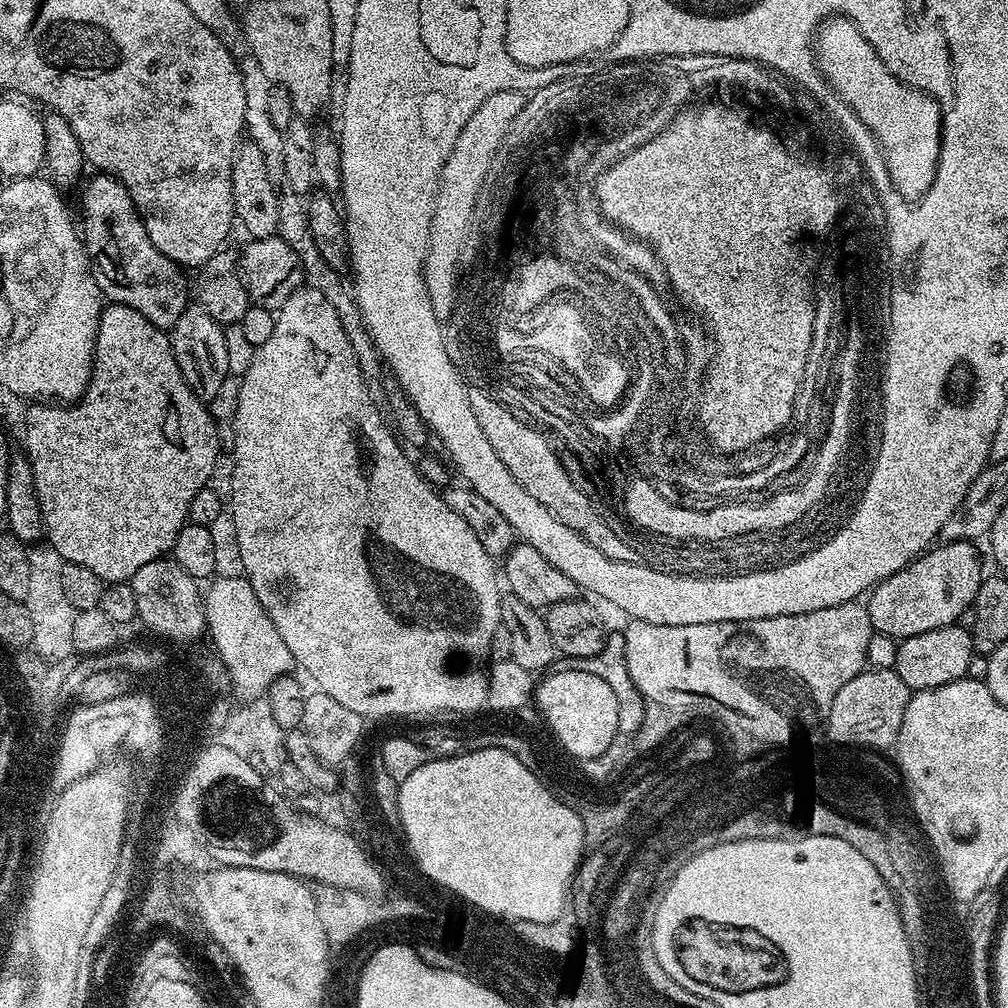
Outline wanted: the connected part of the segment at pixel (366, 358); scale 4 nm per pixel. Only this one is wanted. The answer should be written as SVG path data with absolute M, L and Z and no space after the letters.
M284 194L279 197L280 207L283 211L280 214L278 234L286 242L286 246L290 246L290 250L294 250L294 254L298 254L307 283L311 287L317 288L322 294L322 298L326 298L326 302L330 302L330 306L334 306L334 310L338 314L338 322L342 322L342 330L346 330L346 338L354 350L354 358L358 358L358 370L362 370L366 386L370 392L376 392L376 396L380 396L380 388L376 388L376 362L380 359L380 354L372 345L372 339L360 314L360 307L357 306L349 285L347 288L340 281L341 273L326 266L326 258L322 258L322 254L318 254L318 246L314 246L314 238L310 234L307 211L302 210L301 205L300 208L296 205L297 197L295 195L289 195L285 196Z

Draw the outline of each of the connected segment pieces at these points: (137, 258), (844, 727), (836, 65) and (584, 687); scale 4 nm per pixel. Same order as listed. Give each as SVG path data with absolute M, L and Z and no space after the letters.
M92 174L92 177L86 180L83 181L84 197L80 200L80 208L84 211L82 239L92 266L92 276L96 279L101 293L111 303L130 306L130 310L138 310L138 314L142 314L142 318L146 318L154 326L170 330L174 322L178 322L182 310L190 303L190 284L189 281L188 284L184 281L185 273L179 264L166 258L166 254L162 254L162 250L158 250L158 246L150 242L150 234L146 234L144 219L137 212L122 182L118 182L113 176L103 174Z
M873 668L859 672L834 698L834 706L830 706L830 718L826 725L827 738L836 746L859 746L862 749L891 749L898 738L898 730L902 726L902 714L906 714L906 706L912 697L912 689L898 678L898 674L890 668Z
M839 14L829 16L816 30L814 37L818 44L818 59L822 60L823 73L833 76L836 84L849 94L849 100L860 113L868 120L872 128L886 141L889 147L889 163L892 165L892 173L900 187L906 193L921 192L928 186L932 178L932 169L935 168L935 158L940 152L940 137L942 135L942 121L940 118L940 103L934 97L920 92L910 85L904 84L893 72L884 65L880 55L866 42L862 30L858 30L855 20L849 20L846 16Z
M566 670L565 672L549 671L543 677L544 681L537 683L534 688L534 704L540 707L543 723L551 725L560 733L561 739L572 736L574 732L574 720L580 722L592 722L600 720L600 726L620 732L618 726L618 698L614 698L614 690L598 678L598 674L586 674L578 670Z

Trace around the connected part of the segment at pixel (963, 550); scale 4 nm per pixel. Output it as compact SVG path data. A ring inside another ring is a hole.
M959 540L949 544L940 542L920 553L902 570L893 576L881 580L866 596L866 607L870 614L873 632L881 632L899 642L906 638L914 638L914 634L926 634L926 630L938 630L942 626L950 626L967 613L978 594L978 586L982 579L980 572L980 552L971 540Z

